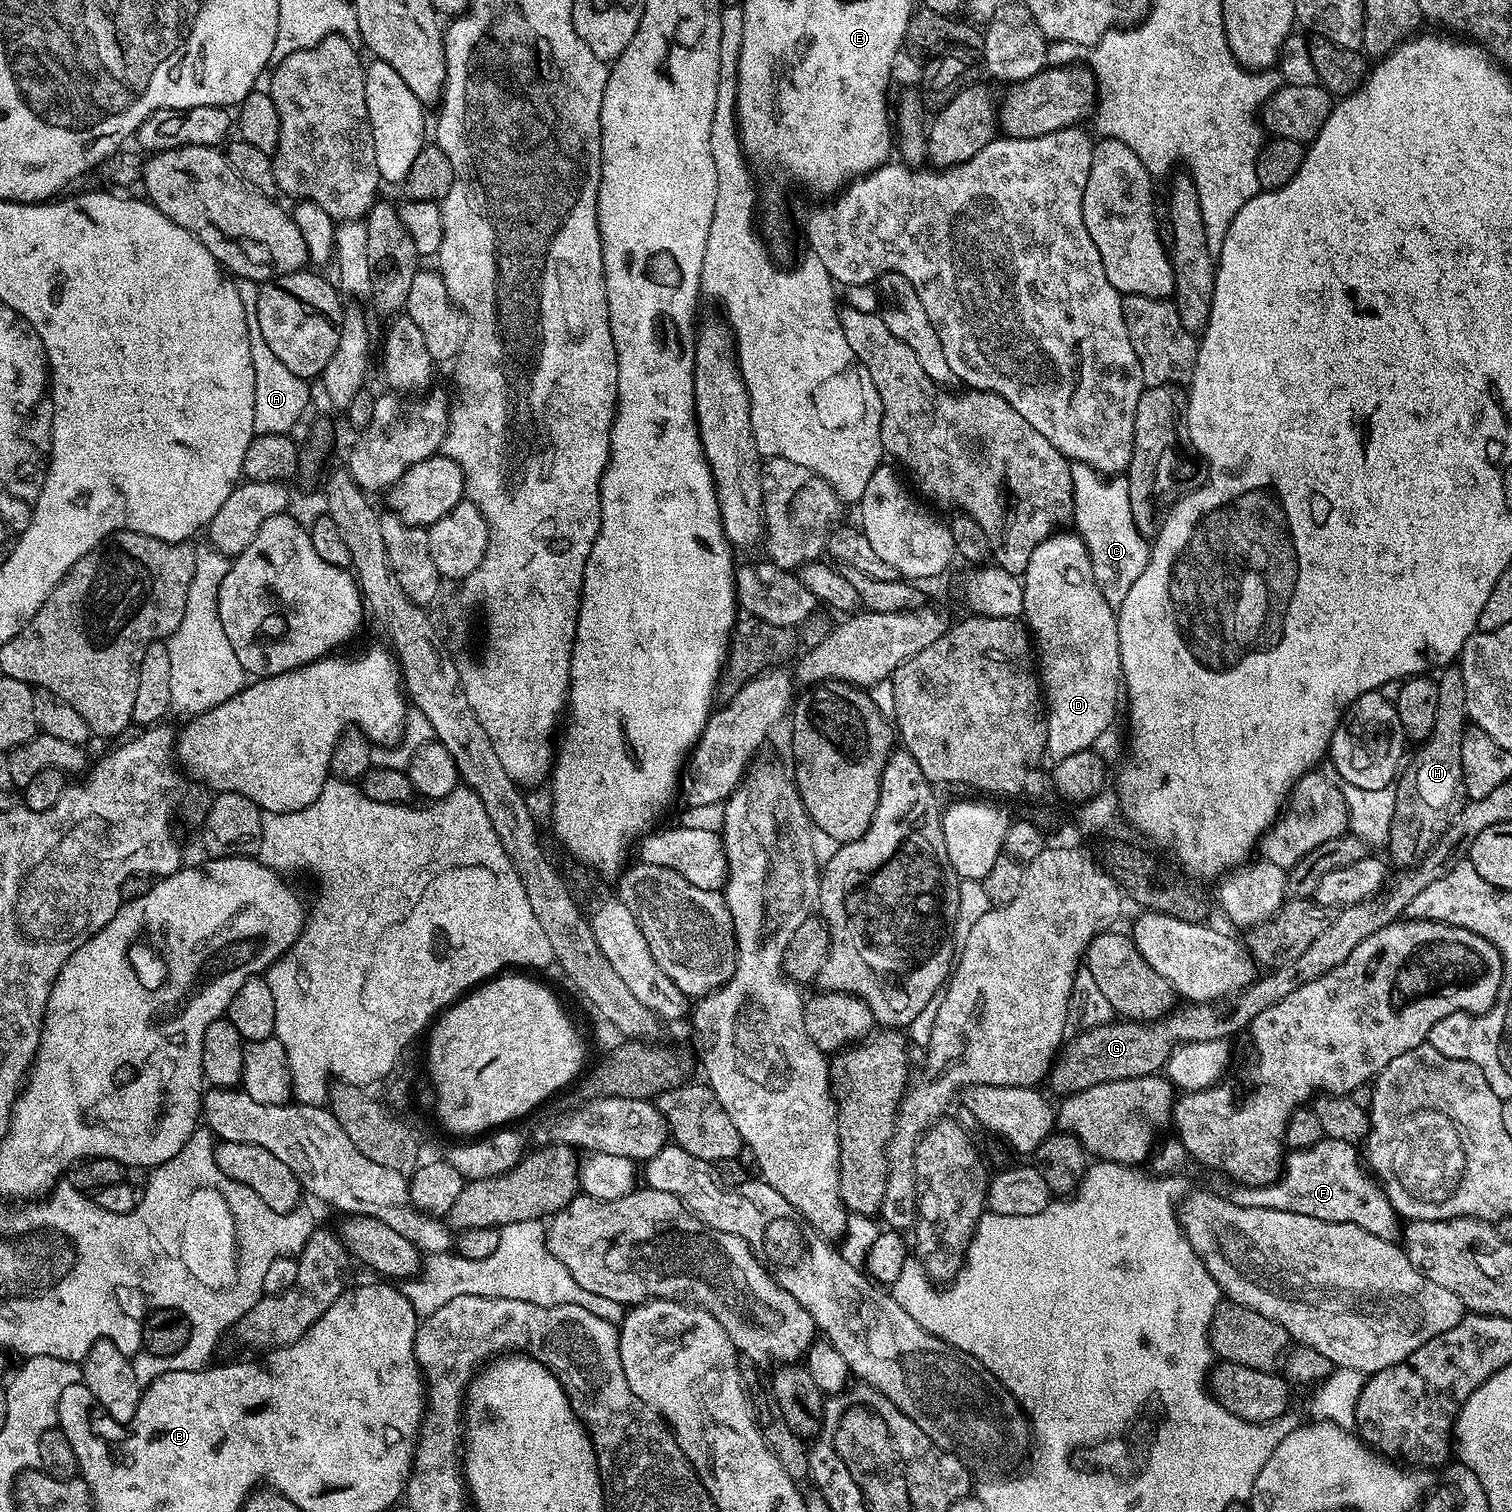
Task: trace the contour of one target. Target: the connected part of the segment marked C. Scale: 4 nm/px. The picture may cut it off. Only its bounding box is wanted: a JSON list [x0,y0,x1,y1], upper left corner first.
[1072,462,1150,610]

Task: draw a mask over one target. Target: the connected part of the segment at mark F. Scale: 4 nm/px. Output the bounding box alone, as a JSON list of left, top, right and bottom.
[1230,1138,1402,1241]

